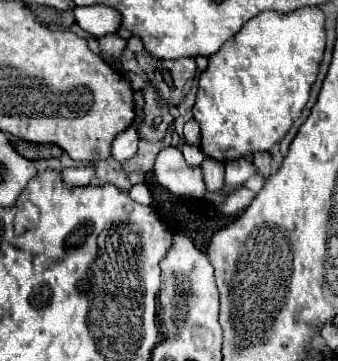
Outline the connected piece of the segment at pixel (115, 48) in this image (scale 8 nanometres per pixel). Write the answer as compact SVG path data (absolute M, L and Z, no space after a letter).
M106 35L100 37L100 47L104 57L120 57L120 53L126 49L126 39L122 39L120 35Z

